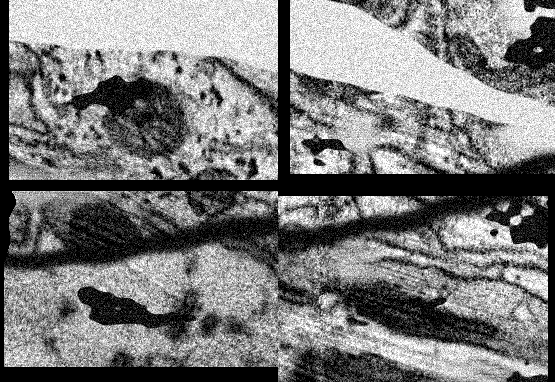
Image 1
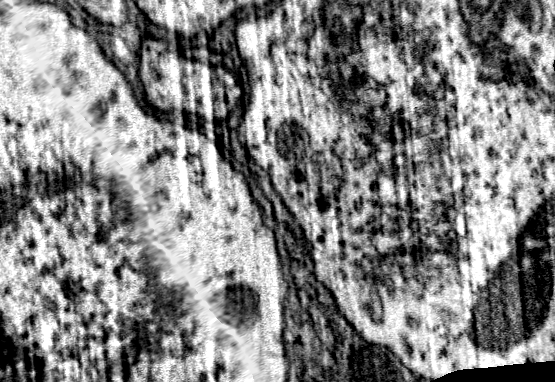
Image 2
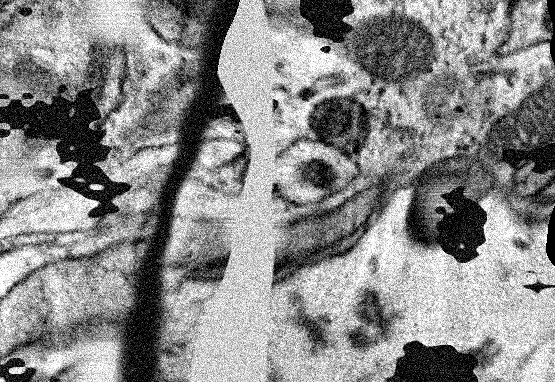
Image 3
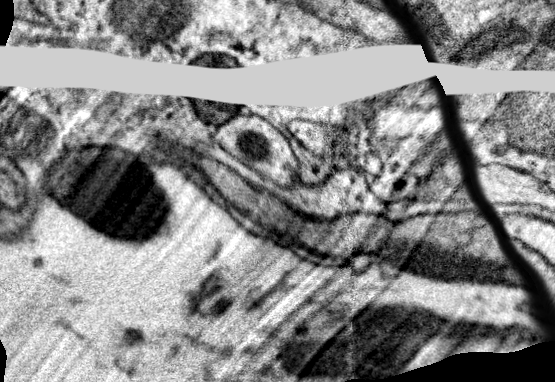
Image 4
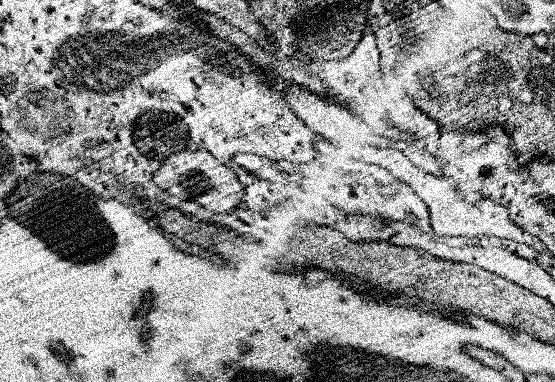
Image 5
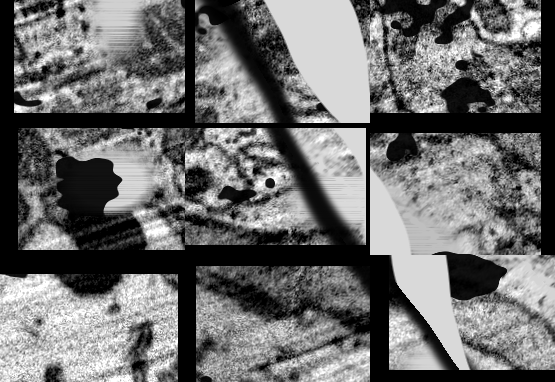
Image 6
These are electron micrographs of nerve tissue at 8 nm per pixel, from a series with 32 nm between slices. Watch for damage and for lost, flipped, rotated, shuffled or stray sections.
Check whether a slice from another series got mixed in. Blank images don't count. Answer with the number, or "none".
2

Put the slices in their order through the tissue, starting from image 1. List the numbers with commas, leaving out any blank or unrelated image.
1, 4, 3, 5, 6

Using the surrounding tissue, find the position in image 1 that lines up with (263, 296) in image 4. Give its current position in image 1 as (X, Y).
(245, 317)

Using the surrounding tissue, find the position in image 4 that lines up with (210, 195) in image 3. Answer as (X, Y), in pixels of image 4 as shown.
(330, 187)

